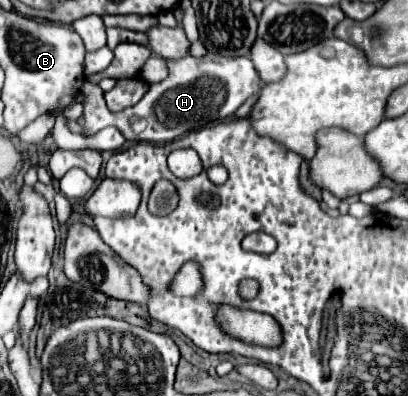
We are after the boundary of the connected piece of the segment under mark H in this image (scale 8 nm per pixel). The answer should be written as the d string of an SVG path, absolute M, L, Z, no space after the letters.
M185 56L181 60L169 60L169 76L163 82L153 84L135 106L111 112L105 106L103 90L93 82L83 80L83 136L93 136L107 126L115 126L133 142L171 142L191 130L231 118L249 96L261 90L259 82L261 78L249 58L217 60L217 56Z

